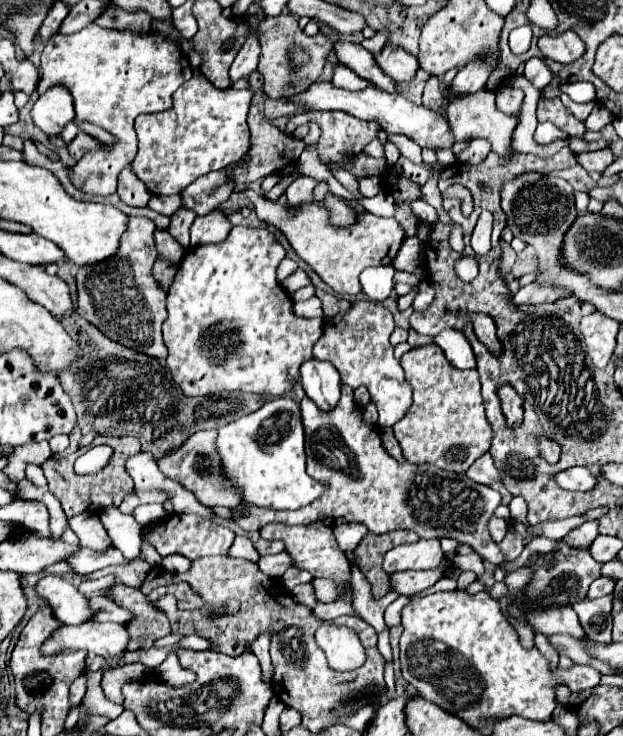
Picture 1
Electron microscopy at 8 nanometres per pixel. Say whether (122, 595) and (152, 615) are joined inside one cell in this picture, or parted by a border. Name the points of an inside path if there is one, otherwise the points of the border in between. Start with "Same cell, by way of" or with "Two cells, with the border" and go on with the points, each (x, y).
Same cell, by way of (140, 607)

